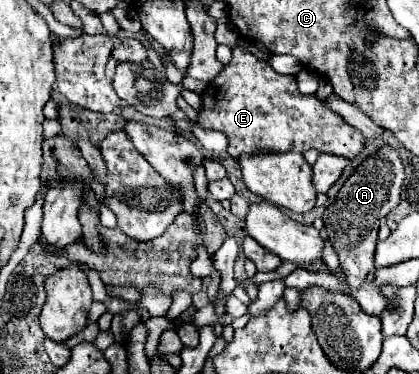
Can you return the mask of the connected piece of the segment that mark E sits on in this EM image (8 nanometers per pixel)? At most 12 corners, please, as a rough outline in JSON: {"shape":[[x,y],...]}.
{"shape":[[241,47],[197,125],[233,159],[365,145],[295,77]]}

